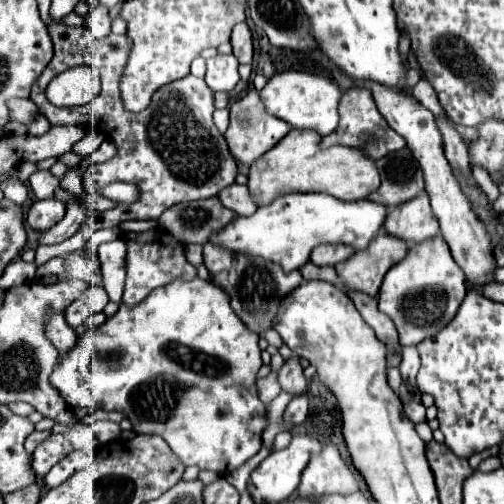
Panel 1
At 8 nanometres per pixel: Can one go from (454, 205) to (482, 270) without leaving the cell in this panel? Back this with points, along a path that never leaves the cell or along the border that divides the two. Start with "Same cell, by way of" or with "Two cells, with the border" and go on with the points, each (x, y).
Same cell, by way of (467, 238)

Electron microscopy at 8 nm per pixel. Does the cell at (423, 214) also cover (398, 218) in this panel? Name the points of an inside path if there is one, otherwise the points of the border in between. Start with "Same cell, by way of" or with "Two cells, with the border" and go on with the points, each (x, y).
Same cell, by way of (411, 216)

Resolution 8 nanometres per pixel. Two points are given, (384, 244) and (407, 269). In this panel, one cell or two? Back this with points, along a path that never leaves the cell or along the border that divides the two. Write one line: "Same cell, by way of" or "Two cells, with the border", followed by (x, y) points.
Two cells, with the border (378, 296), (389, 269), (396, 266), (397, 263), (400, 263), (409, 254), (409, 244)

